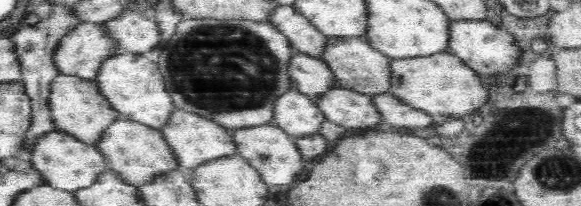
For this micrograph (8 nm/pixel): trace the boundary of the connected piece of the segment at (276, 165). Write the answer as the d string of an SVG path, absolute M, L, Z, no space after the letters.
M272 123L256 127L233 130L237 154L242 155L254 166L266 184L290 184L296 182L304 170L304 157L297 145L297 137Z

